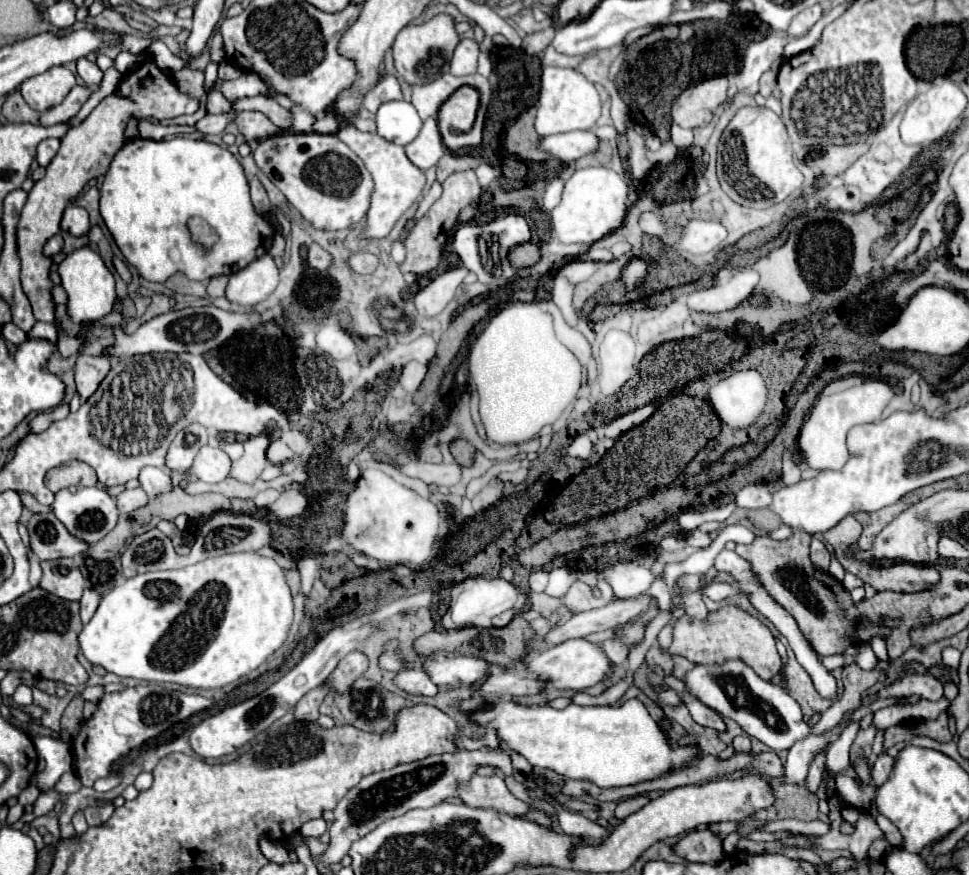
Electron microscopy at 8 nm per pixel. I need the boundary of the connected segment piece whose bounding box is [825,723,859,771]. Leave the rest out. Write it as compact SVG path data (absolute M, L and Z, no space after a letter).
M851 723L837 737L837 741L833 741L833 745L829 747L829 753L827 753L827 761L825 761L825 767L829 771L845 771L849 767L849 747L857 733L859 733L859 723Z

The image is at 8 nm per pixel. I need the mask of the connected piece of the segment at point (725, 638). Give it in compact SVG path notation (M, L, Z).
M725 607L725 609L717 611L717 613L709 613L707 623L697 621L697 619L689 617L689 615L679 617L679 619L675 621L675 625L673 625L673 643L671 643L669 649L663 649L663 651L667 651L669 655L683 655L683 657L687 657L687 659L693 661L693 663L703 663L703 655L725 655L723 659L741 659L741 661L745 661L759 677L773 677L773 675L777 675L777 673L781 671L781 655L779 655L779 651L777 651L777 647L775 647L775 637L773 637L773 633L771 633L759 619L747 615L747 613L741 611L739 607Z

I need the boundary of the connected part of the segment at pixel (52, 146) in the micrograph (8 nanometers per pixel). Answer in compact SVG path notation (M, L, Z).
M43 139L37 147L37 161L39 165L49 165L49 161L55 157L55 153L59 151L59 139Z

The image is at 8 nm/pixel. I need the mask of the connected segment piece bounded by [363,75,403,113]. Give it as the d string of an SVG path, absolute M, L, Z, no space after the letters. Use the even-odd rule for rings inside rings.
M385 75L379 79L379 83L365 93L363 97L363 105L375 113L379 103L385 103L385 101L393 101L393 99L403 99L403 93L401 93L401 83L397 77L393 75Z

